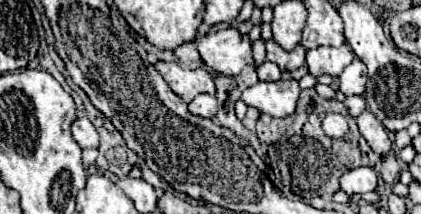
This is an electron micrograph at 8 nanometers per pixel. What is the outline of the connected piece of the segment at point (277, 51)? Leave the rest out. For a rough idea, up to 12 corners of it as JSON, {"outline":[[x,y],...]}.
{"outline":[[266,41],[266,59],[282,71],[304,65],[306,49],[296,45],[282,49],[276,41]]}

